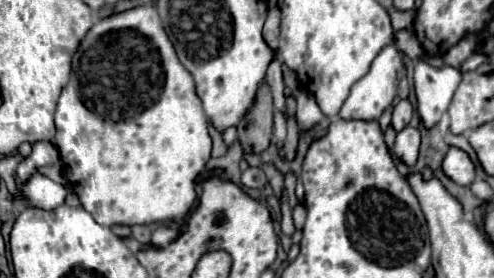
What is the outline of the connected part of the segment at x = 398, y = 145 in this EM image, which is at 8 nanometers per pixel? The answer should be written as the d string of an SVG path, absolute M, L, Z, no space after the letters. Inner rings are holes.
M405 126L395 140L395 154L407 164L413 166L417 162L417 154L419 154L419 144L421 144L421 134L417 128Z

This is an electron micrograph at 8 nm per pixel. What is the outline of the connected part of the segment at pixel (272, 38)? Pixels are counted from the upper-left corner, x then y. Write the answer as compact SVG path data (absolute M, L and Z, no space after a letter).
M277 6L269 8L269 16L263 26L263 38L273 52L279 50L279 42L277 42L277 38L279 38L279 8Z

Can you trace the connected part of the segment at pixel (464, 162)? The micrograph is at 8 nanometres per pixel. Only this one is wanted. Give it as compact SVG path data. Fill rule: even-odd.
M451 148L443 160L443 172L457 184L469 186L475 180L475 164L467 156L467 152L459 148Z

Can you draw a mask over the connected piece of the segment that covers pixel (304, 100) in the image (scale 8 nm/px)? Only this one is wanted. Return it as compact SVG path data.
M301 92L301 94L299 94L299 106L297 106L297 122L299 122L299 126L301 126L303 130L309 130L309 128L313 128L321 118L323 118L323 114L321 114L321 110L319 110L315 98L313 98L311 94Z

